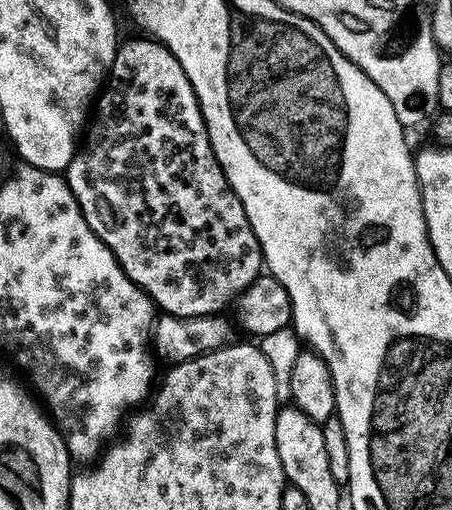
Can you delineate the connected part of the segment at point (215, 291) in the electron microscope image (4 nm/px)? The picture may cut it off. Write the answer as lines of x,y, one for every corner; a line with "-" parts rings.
141,37
135,42
123,41
119,45
118,51
114,54
114,62
108,71
108,85
104,92
99,93
96,98
96,106
102,109
102,115
94,123
92,123
93,121
89,123
89,126
91,125
90,131
88,131
89,126
85,131
87,140
94,142
96,149
106,153
102,158
102,175
95,180
94,186
90,186
90,154
86,150
79,149
69,166
66,167
64,177
70,183
70,191
76,196
84,220
92,228
92,232
114,253
114,258
122,266
122,271
149,296
159,311
178,318
217,315
219,312
225,311
225,306
234,297
237,299
242,291
249,288
258,279
259,274
263,273
262,249
252,232
252,224
248,224
244,204
240,204
236,192
230,187
224,176
222,165
219,164
212,152
210,141
206,135
206,125
200,112
198,97
184,72
184,68
180,68
176,56
172,56
172,52
167,46
162,45
157,40
151,40
149,37

